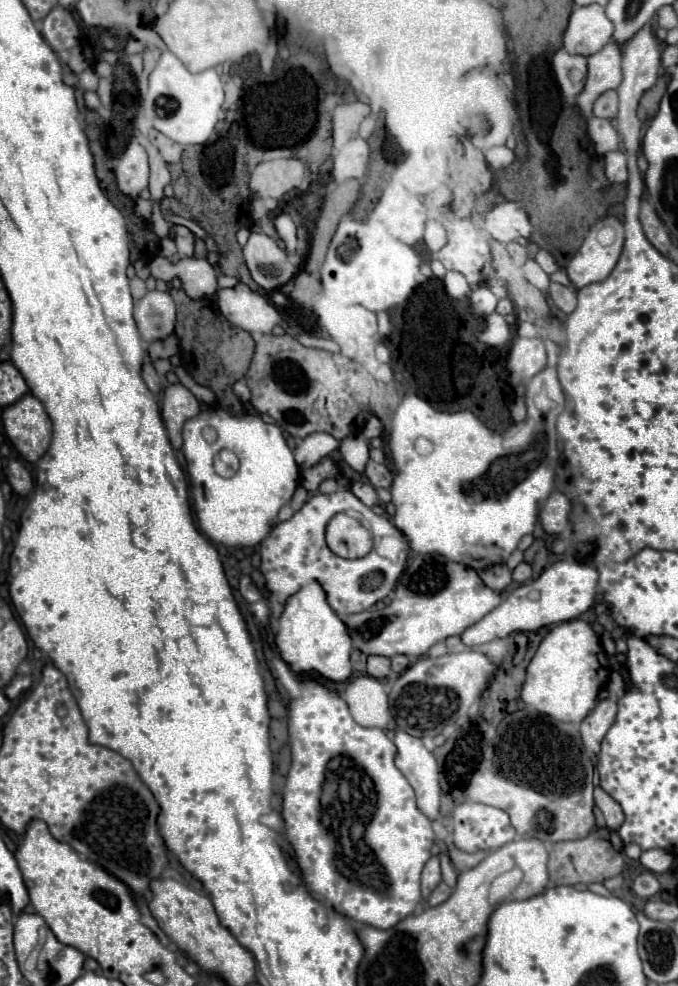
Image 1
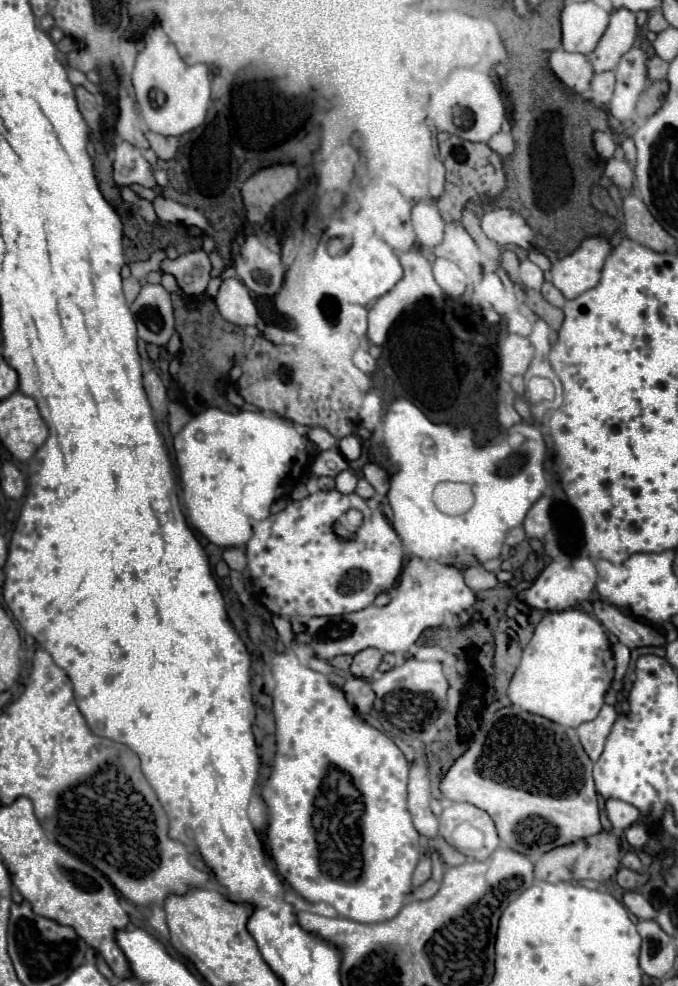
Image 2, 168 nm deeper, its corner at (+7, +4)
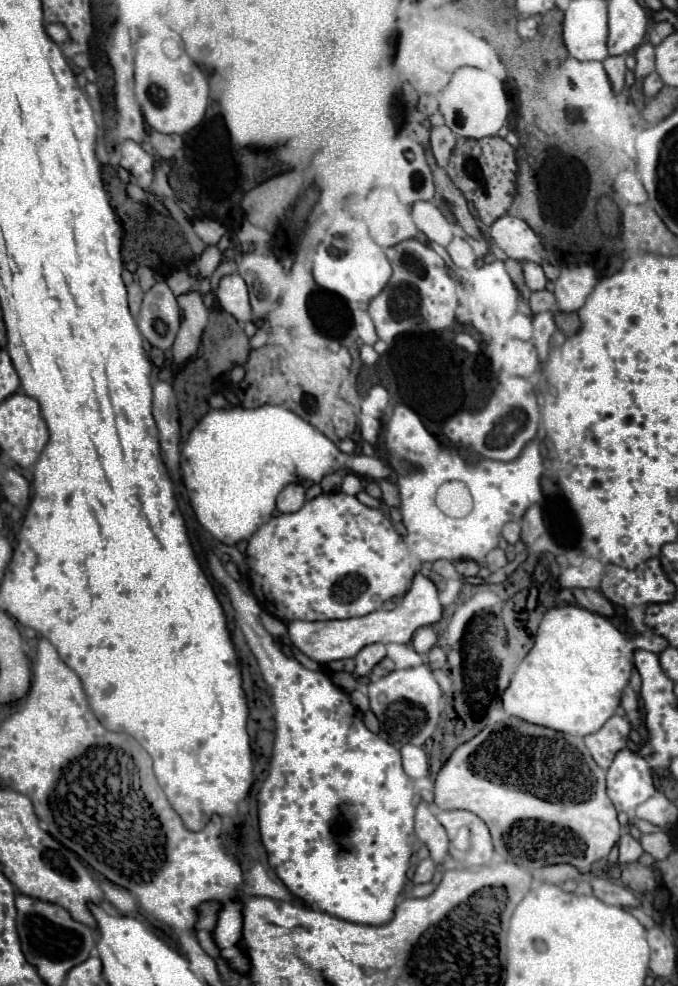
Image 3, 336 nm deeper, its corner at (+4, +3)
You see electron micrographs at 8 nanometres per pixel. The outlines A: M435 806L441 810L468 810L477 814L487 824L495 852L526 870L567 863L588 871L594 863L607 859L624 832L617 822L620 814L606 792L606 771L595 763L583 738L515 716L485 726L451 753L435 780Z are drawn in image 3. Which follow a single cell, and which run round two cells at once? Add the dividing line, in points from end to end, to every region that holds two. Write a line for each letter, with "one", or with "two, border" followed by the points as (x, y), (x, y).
A: one

